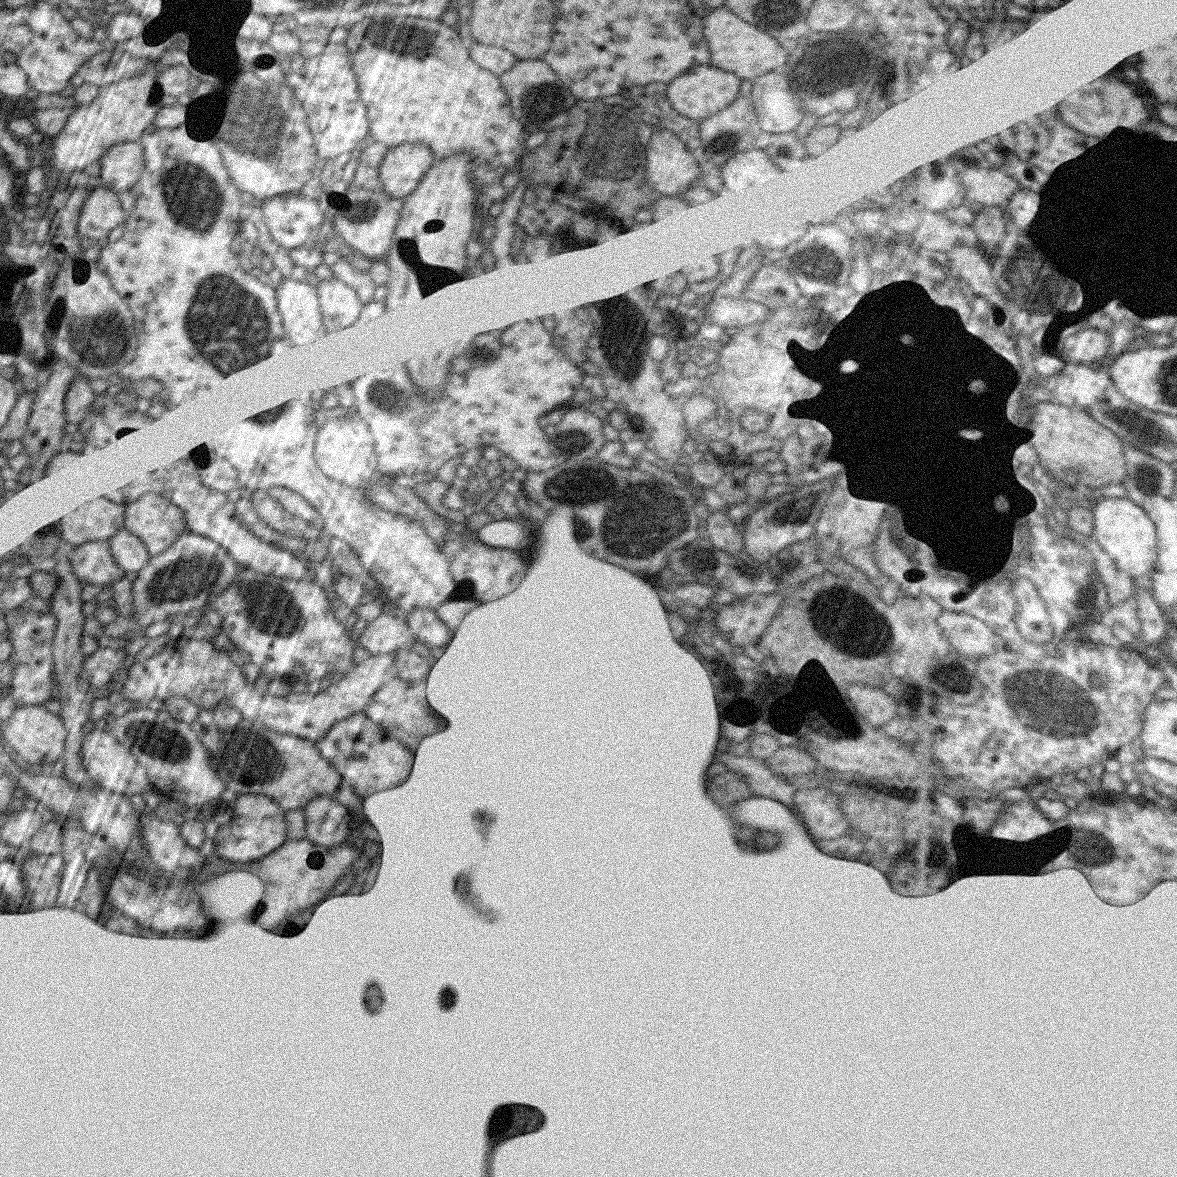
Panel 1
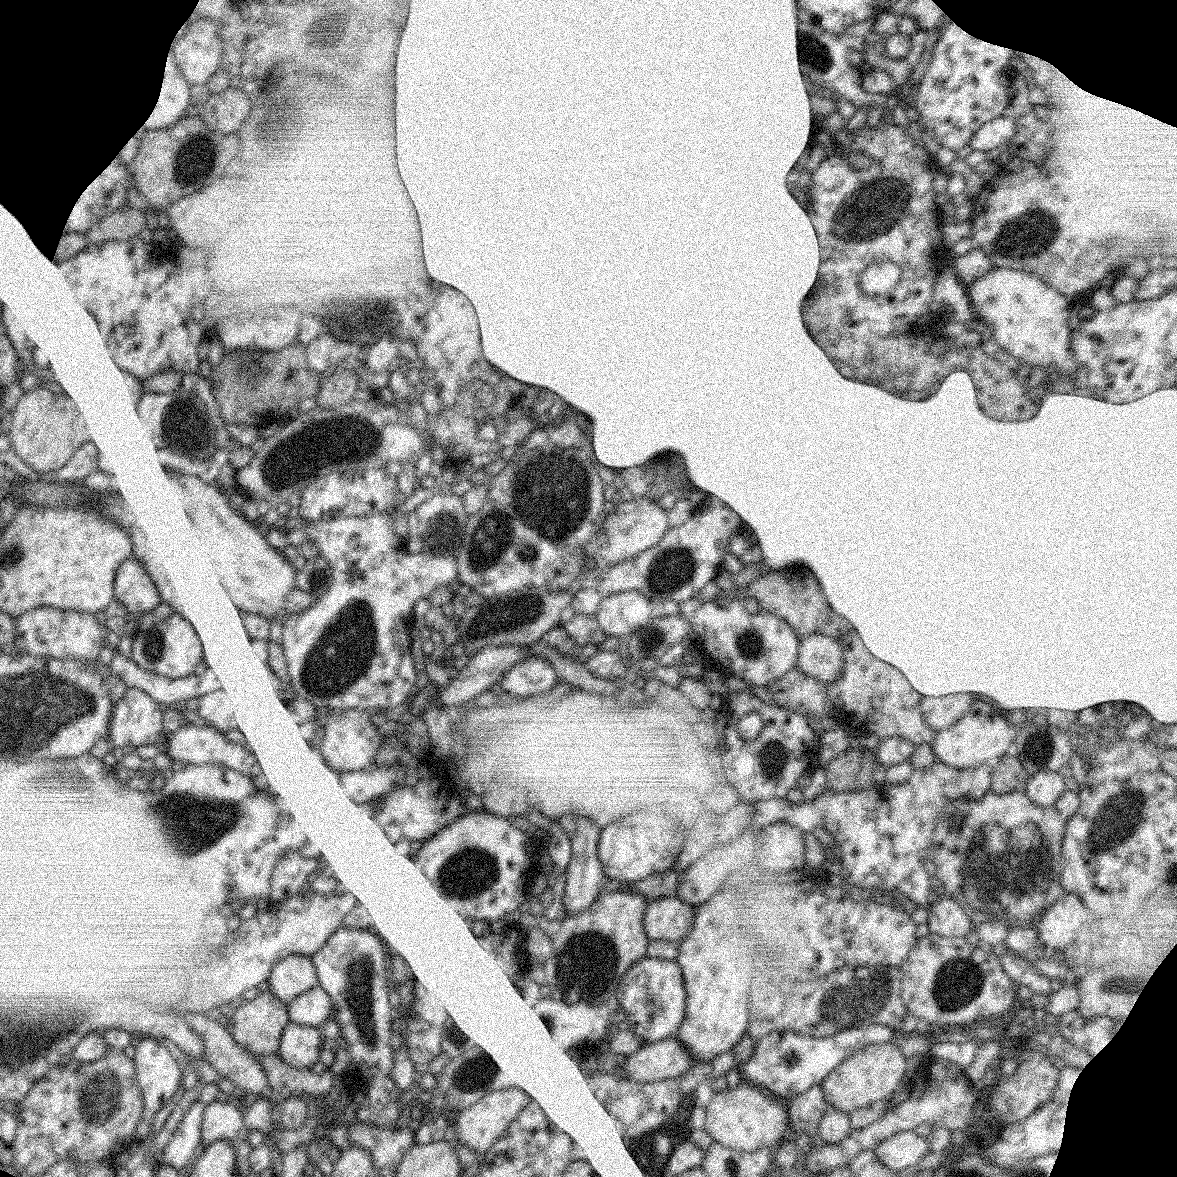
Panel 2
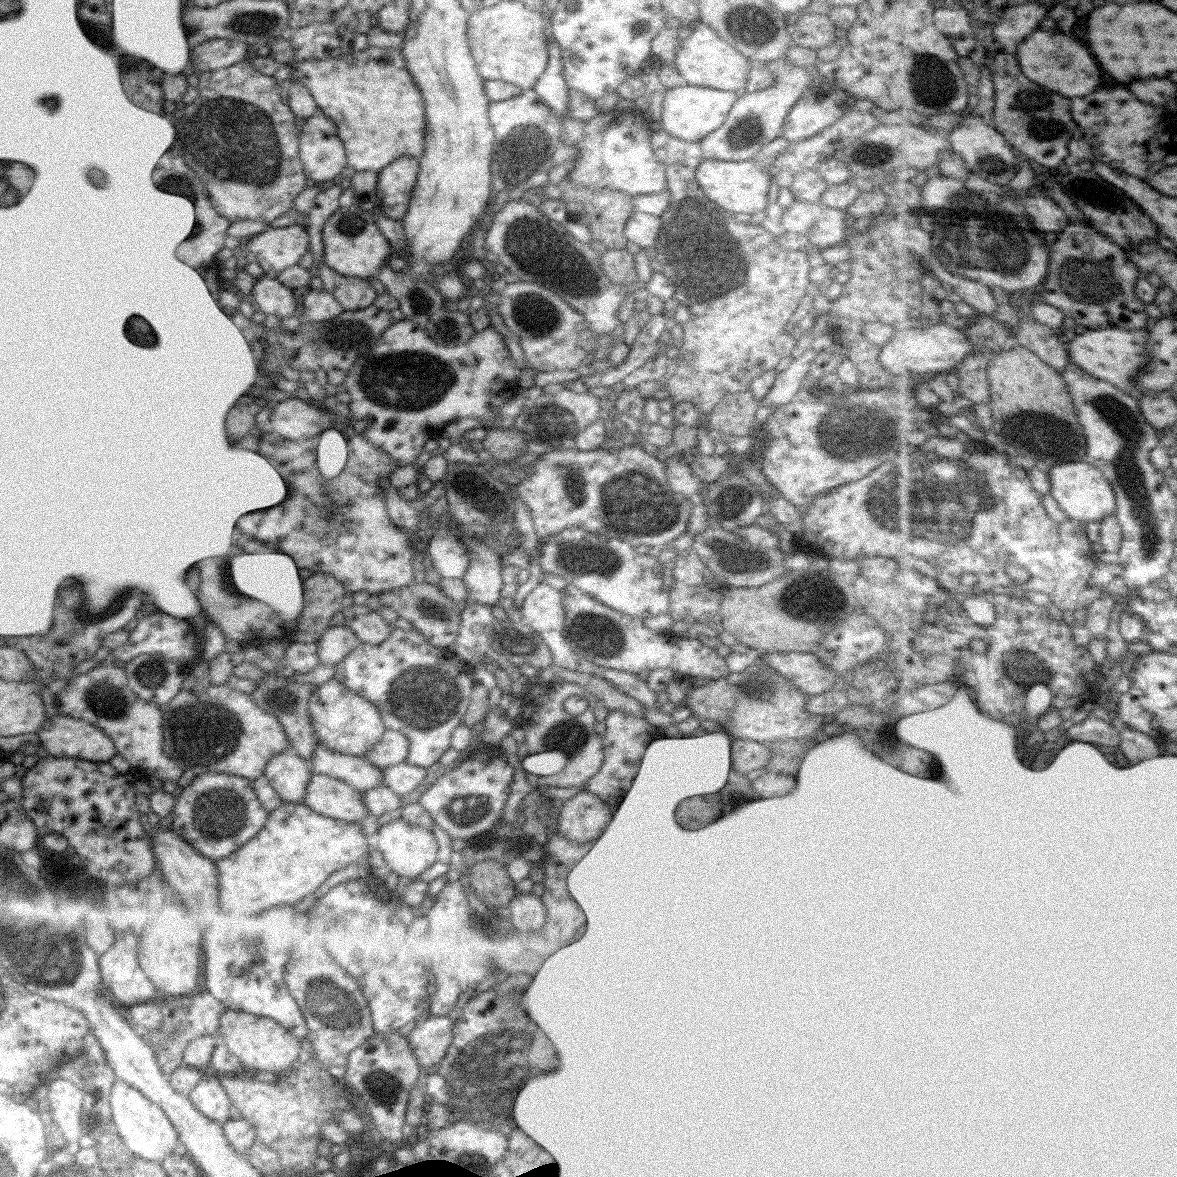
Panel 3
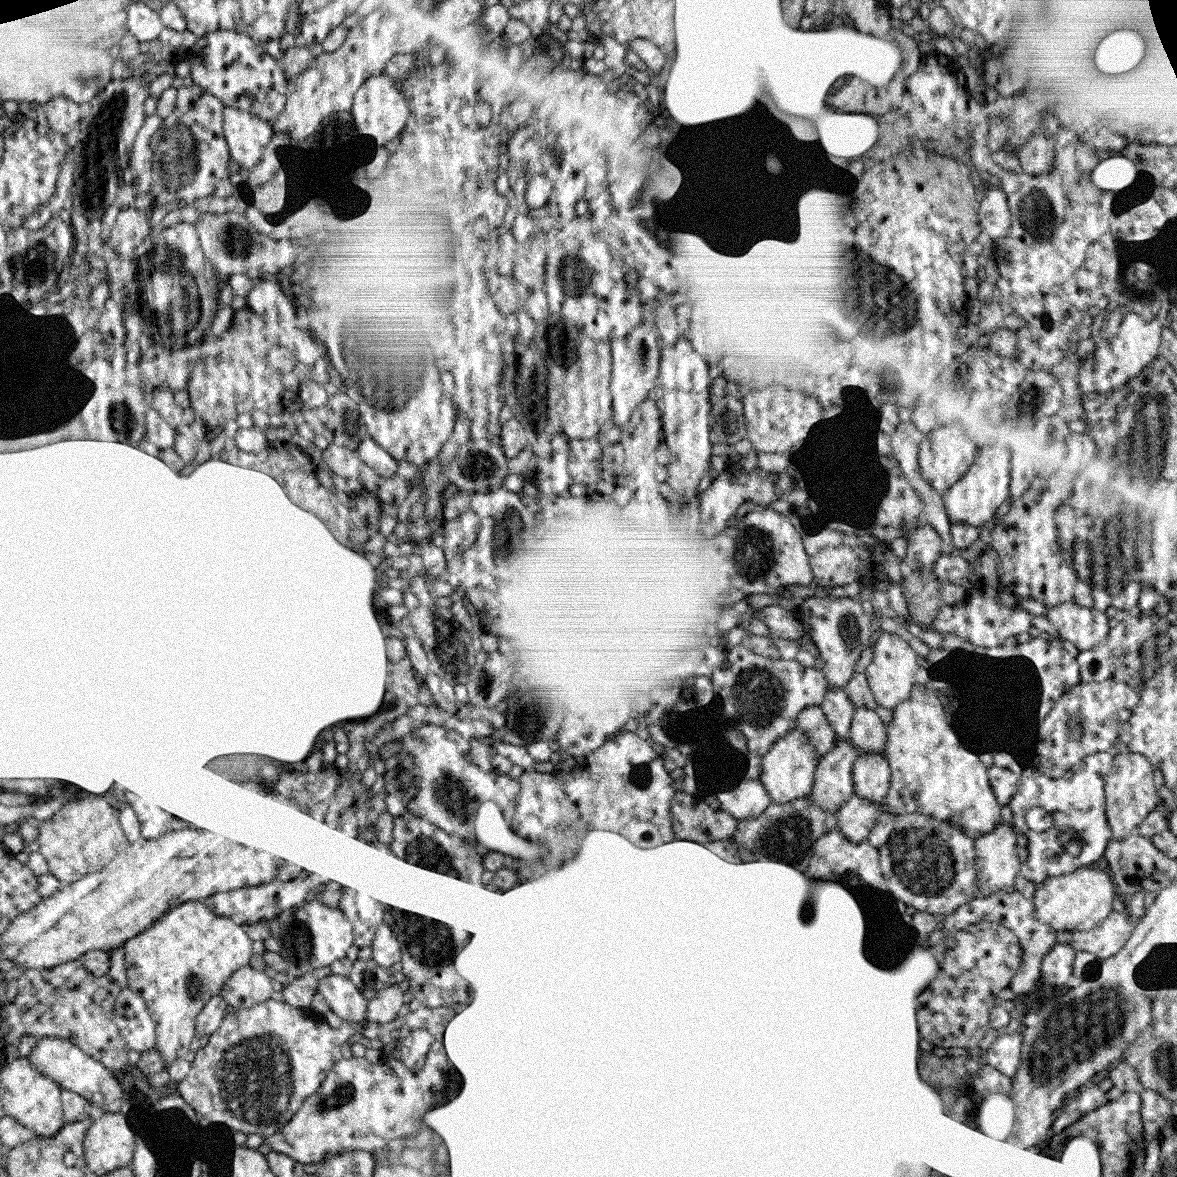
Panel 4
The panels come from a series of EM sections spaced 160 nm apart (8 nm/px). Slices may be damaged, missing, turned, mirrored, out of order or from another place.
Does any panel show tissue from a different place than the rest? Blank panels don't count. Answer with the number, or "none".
none

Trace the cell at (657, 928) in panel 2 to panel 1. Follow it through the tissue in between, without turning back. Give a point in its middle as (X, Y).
(327, 820)

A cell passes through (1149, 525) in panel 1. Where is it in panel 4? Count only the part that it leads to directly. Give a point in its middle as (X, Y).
(380, 109)

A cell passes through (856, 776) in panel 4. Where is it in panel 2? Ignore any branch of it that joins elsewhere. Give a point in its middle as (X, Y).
(697, 884)

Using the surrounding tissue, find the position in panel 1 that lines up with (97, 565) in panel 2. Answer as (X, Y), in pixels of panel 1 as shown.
(403, 117)

